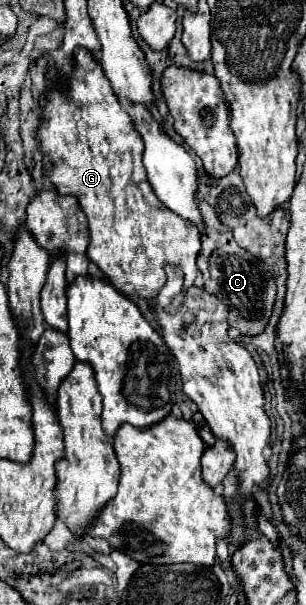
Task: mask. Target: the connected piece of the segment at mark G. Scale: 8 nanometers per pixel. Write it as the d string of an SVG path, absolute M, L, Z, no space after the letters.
M77 49L75 51L75 71L71 73L69 77L69 89L67 93L61 93L61 91L51 91L47 93L47 103L43 107L43 113L41 113L41 125L39 125L39 147L41 151L45 153L45 161L51 163L51 169L47 169L47 177L51 179L51 183L55 185L57 193L59 195L75 195L79 199L79 205L87 217L87 223L89 223L89 233L91 233L91 243L89 243L89 249L87 249L87 255L89 259L107 275L107 279L113 283L113 287L117 291L121 291L123 295L127 297L139 297L139 299L145 299L151 307L155 305L155 299L159 295L159 291L163 289L163 283L167 281L167 271L165 271L165 265L171 265L175 269L179 269L183 273L183 281L185 281L185 289L183 293L195 285L195 279L199 275L199 267L197 267L197 257L199 257L199 251L201 251L201 233L199 233L199 227L195 227L195 223L181 218L176 213L169 210L155 195L152 187L147 187L147 175L143 175L143 163L141 163L141 155L143 155L143 141L139 139L139 133L135 131L133 127L133 121L127 113L127 109L119 103L117 95L113 93L111 89L111 83L107 81L107 77L103 75L103 69L101 65L89 55L87 49Z

